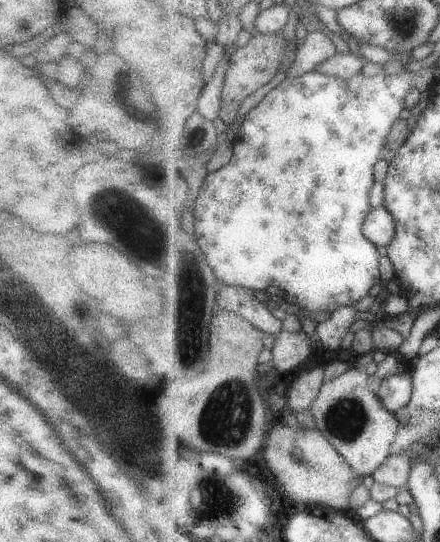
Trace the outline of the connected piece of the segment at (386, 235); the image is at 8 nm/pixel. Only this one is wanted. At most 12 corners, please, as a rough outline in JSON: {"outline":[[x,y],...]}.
{"outline":[[385,205],[372,210],[365,236],[388,247],[397,234],[397,221]]}

